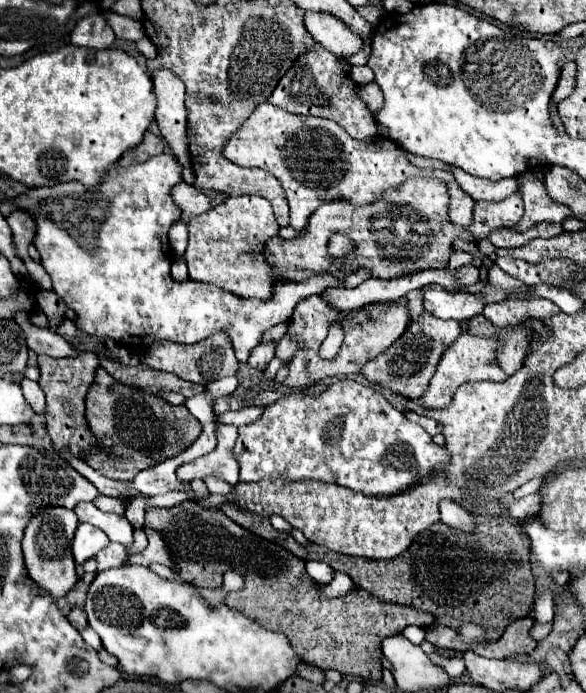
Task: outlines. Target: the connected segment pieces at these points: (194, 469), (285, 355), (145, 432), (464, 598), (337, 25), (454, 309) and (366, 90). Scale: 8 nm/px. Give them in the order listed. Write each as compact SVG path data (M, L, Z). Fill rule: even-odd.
M219 424L217 434L219 434L219 444L213 452L177 468L179 480L191 482L193 478L215 476L215 478L225 480L231 486L239 482L239 464L233 458L233 444L237 440L237 428Z
M283 336L279 342L277 342L277 350L275 350L275 356L279 356L281 360L291 360L293 354L295 354L297 346L295 342L291 342L289 336Z
M97 368L87 392L87 424L97 438L97 450L85 452L85 462L99 474L119 482L129 482L141 470L179 456L203 432L203 424L185 406L173 406L163 398L139 390L127 390L103 368Z
M221 504L221 510L239 526L265 540L277 542L295 556L303 560L323 560L333 570L345 572L359 588L375 598L415 606L417 610L433 614L437 624L453 630L465 622L477 622L489 632L489 640L499 640L511 622L529 616L535 580L529 566L529 536L525 534L521 520L473 512L477 522L473 532L461 532L445 522L435 522L431 528L423 530L423 534L417 534L403 554L391 560L365 560L359 556L325 552L319 544L301 546L291 534L275 530L269 518L259 518L259 514L243 510L243 506Z
M309 10L303 16L303 24L315 42L323 44L327 50L341 58L349 58L363 44L359 34L353 32L345 22L339 22L339 18L333 14Z
M427 286L423 296L423 306L427 312L435 314L437 318L443 320L455 318L461 322L477 316L483 310L485 302L477 294L467 294L467 292L449 294L439 286Z
M371 82L371 84L361 86L359 94L361 94L361 98L365 100L367 108L371 110L371 114L377 114L377 110L383 106L383 94L381 94L381 88L379 88L375 82Z

